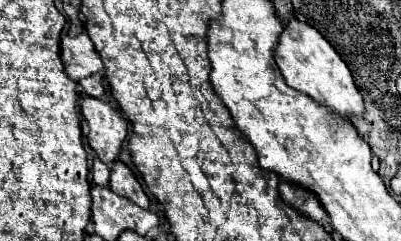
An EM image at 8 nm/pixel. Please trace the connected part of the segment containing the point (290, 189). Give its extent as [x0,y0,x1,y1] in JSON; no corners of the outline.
[279,179,329,221]

